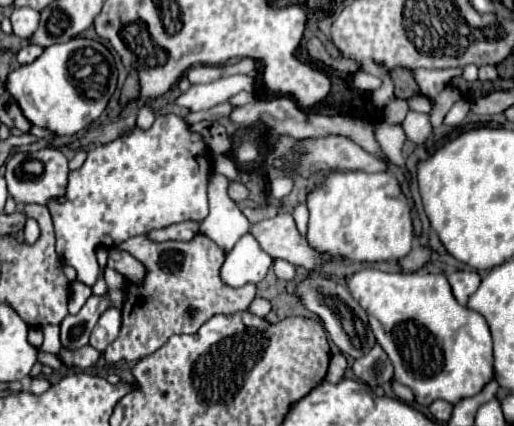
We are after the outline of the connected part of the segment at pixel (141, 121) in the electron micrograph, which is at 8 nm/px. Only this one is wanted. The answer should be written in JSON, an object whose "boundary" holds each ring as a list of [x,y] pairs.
{"boundary":[[[149,104],[140,107],[136,117],[136,125],[142,129],[148,129],[155,120],[155,114]]]}

